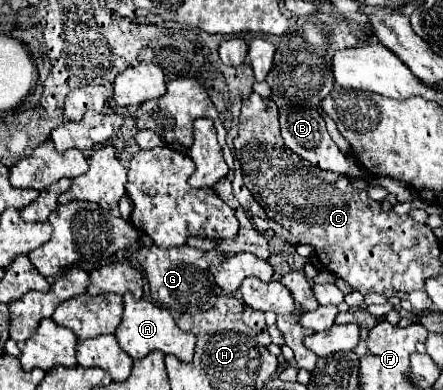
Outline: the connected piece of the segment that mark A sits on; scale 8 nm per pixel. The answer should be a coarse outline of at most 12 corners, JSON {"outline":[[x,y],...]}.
{"outline":[[124,294],[120,348],[190,362],[196,338],[166,308]]}

